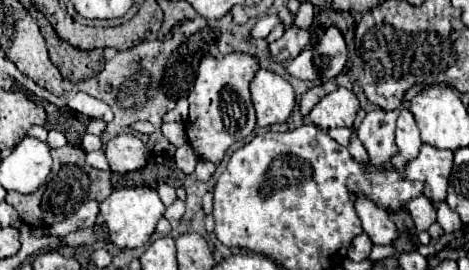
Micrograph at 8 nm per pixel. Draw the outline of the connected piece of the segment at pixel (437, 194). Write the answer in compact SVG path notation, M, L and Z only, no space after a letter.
M423 145L421 153L411 165L407 165L407 179L423 181L425 197L431 201L443 201L447 197L447 181L453 167L453 151Z

